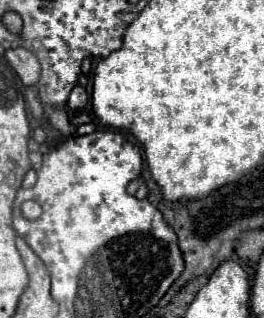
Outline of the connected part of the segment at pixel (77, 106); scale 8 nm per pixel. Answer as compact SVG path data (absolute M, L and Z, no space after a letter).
M75 86L69 96L69 102L67 102L69 110L81 110L85 104L87 104L87 92L81 86Z

